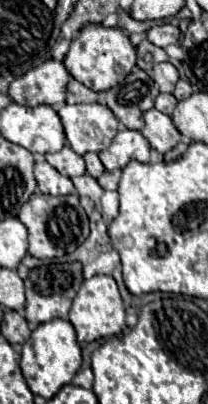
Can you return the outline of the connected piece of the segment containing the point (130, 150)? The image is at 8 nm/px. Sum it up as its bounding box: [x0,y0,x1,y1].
[99,127,151,171]

